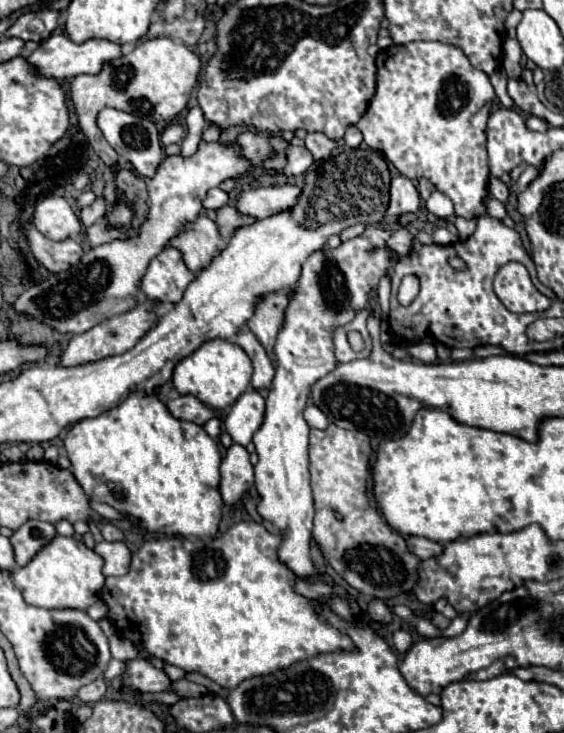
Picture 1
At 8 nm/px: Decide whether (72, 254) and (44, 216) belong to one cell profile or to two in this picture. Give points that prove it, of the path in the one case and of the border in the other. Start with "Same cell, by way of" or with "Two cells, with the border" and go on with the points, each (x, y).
Two cells, with the border (31, 223), (43, 236), (46, 236), (48, 239), (54, 241), (68, 240), (69, 238), (79, 240)

